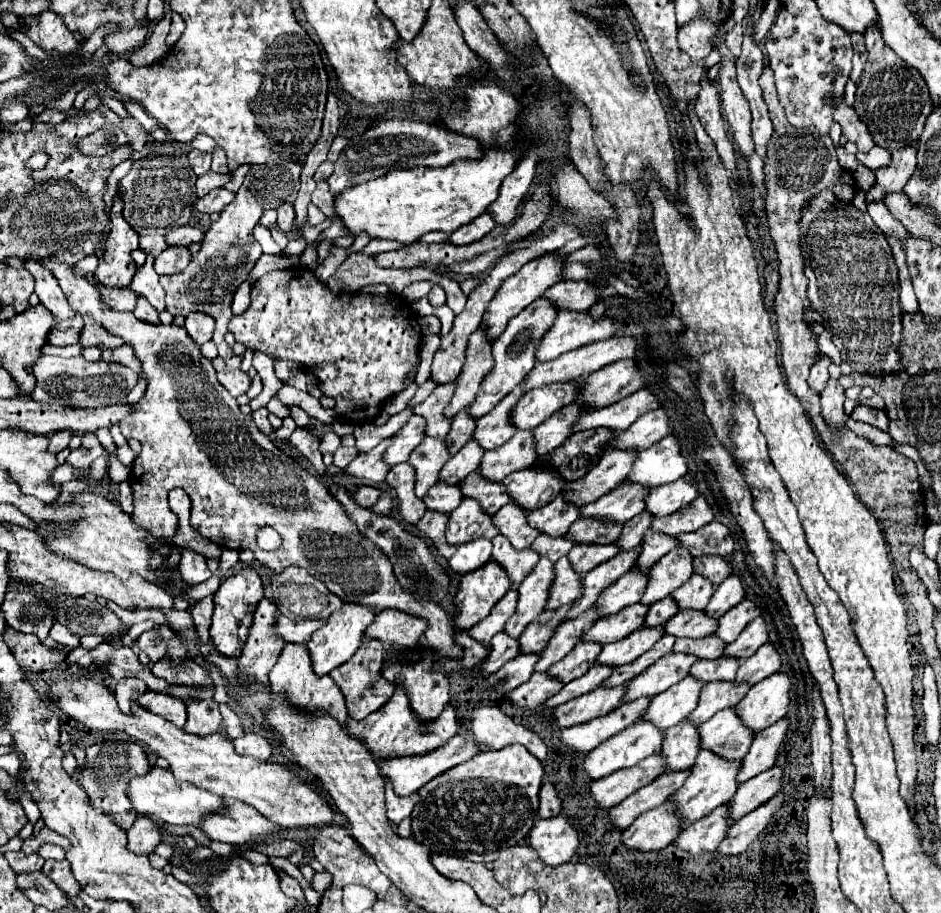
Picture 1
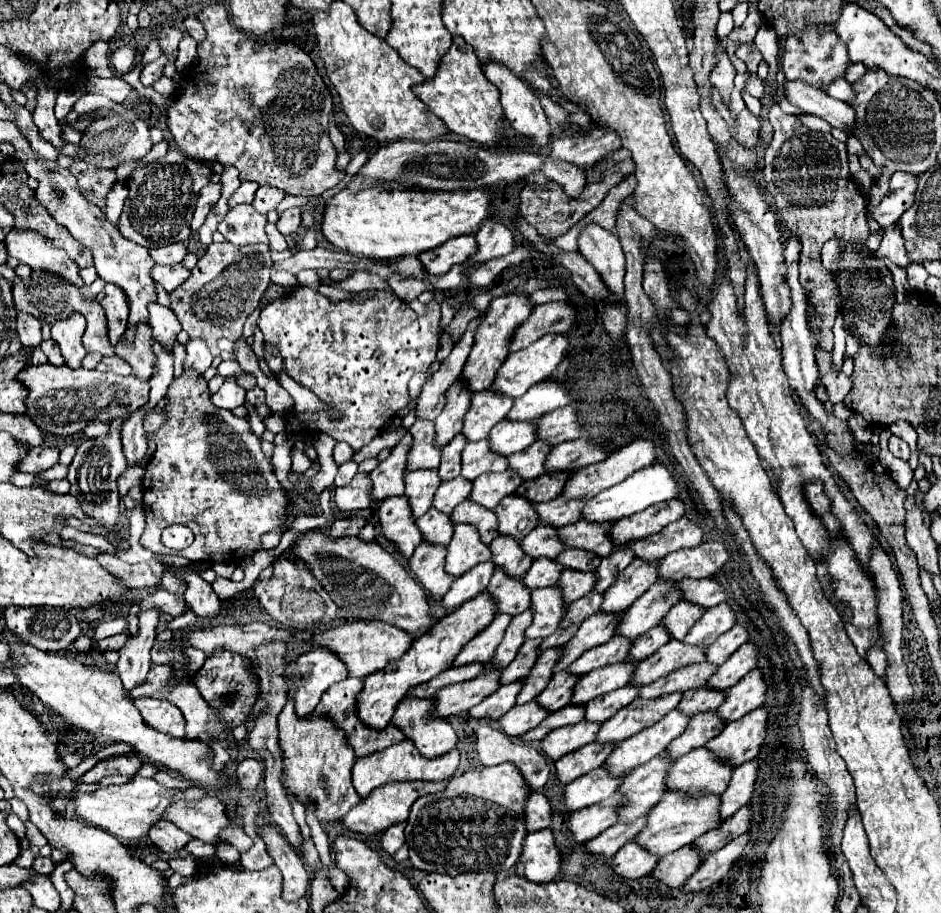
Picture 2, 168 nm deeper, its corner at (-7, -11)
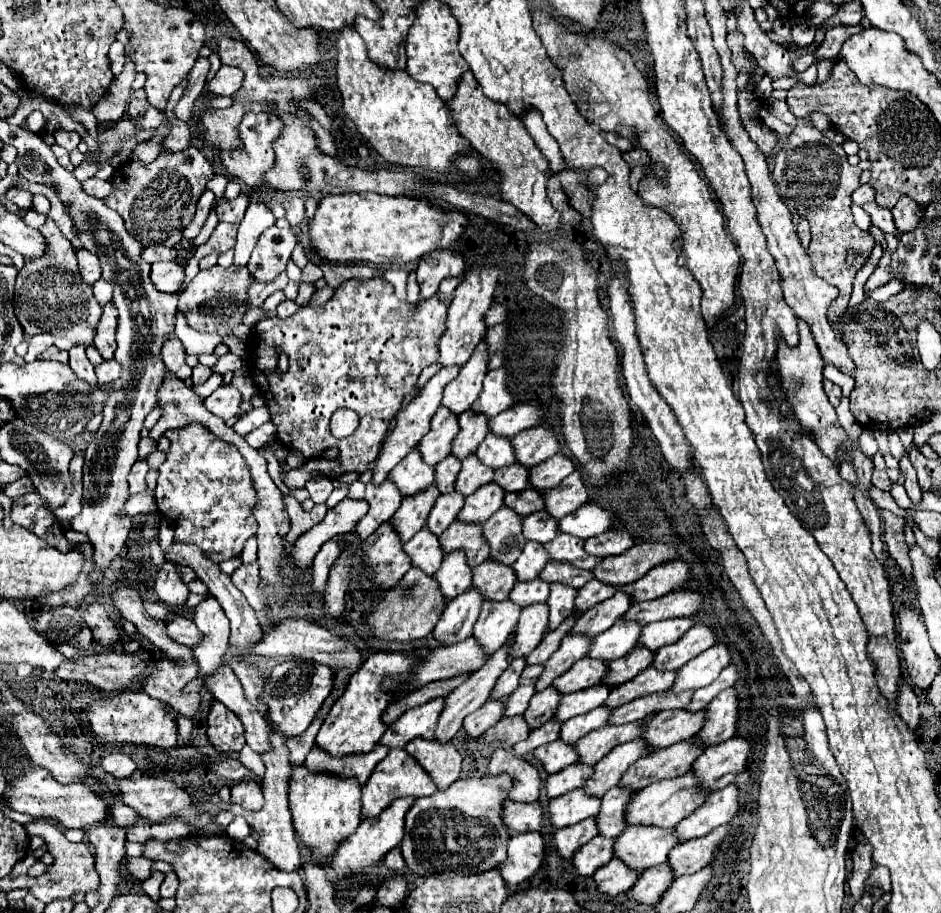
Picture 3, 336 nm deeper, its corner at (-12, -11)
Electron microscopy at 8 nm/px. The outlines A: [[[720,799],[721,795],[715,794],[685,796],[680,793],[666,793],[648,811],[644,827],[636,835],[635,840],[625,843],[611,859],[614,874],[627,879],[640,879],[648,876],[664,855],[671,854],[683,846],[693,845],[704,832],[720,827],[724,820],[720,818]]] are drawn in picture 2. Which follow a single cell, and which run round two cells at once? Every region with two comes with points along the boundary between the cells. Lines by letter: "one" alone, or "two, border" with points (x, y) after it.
A: two, border (633, 840), (650, 853), (660, 857)

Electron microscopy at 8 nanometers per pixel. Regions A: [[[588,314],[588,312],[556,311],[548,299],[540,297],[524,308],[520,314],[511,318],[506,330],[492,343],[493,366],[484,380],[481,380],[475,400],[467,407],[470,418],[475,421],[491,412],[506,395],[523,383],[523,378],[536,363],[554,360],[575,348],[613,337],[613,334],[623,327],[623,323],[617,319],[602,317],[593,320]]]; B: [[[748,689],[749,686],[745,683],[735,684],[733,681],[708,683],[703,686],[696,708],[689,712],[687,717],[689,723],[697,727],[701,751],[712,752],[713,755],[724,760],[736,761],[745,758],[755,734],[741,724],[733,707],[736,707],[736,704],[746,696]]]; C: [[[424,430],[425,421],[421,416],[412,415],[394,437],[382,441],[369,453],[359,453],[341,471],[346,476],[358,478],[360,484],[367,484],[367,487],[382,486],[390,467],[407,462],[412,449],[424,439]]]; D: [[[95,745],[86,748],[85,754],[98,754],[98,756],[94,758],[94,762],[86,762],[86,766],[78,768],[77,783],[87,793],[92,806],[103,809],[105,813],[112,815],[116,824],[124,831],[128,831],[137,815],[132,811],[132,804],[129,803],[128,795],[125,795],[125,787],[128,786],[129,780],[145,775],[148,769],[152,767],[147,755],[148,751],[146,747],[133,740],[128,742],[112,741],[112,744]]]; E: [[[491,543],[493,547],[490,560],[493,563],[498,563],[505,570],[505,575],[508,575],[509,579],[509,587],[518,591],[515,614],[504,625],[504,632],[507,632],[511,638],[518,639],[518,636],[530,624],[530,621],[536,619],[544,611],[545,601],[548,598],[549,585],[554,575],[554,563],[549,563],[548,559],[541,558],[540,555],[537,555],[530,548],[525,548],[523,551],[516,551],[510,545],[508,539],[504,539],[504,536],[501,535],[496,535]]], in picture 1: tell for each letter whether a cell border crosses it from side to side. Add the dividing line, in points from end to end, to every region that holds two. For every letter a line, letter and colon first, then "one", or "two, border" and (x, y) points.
A: two, border (558, 311), (535, 348), (534, 359), (536, 362)
B: two, border (732, 707), (720, 709), (697, 727)
C: two, border (391, 438), (380, 456), (389, 467)
D: one
E: two, border (541, 559), (530, 573), (517, 588)

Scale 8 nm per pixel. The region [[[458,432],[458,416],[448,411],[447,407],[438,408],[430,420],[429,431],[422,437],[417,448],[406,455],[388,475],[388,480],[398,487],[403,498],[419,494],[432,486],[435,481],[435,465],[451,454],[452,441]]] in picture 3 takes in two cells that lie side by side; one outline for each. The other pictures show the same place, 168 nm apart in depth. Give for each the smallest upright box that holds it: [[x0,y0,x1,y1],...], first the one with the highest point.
[[417,406,459,467],[388,448,435,498]]

